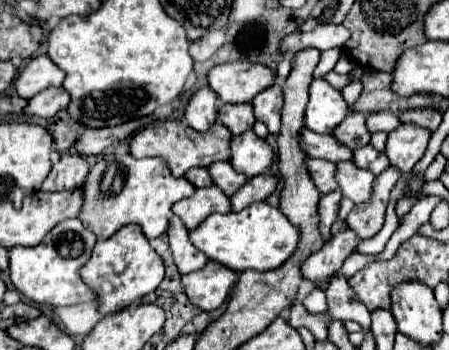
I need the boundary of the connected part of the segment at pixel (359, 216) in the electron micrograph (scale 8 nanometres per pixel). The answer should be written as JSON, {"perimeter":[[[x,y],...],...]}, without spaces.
{"perimeter":[[[388,167],[382,175],[378,175],[374,179],[370,201],[354,205],[354,209],[348,213],[346,223],[358,225],[360,239],[370,239],[382,229],[388,197],[390,197],[390,191],[392,191],[398,177],[400,177],[400,173],[394,167]]]}

